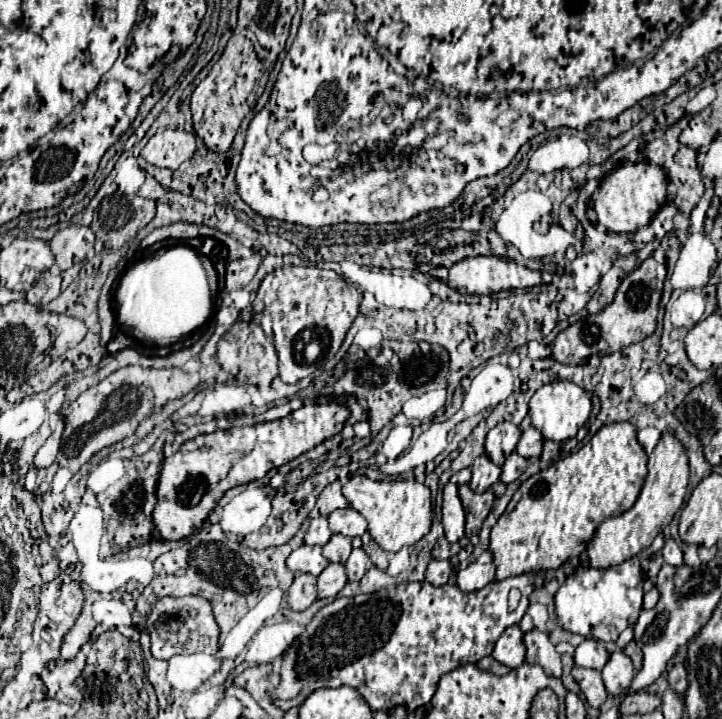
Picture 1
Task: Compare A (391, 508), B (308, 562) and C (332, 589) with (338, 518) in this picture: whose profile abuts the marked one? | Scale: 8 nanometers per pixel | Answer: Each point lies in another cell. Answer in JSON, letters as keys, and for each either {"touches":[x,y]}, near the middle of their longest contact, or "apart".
{"A":{"touches":[361,515]},"B":"apart","C":"apart"}

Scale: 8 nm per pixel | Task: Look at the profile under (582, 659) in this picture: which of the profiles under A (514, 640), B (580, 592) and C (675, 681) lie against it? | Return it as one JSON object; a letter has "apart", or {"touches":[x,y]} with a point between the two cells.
{"A":"apart","B":{"touches":[595,639]},"C":"apart"}

